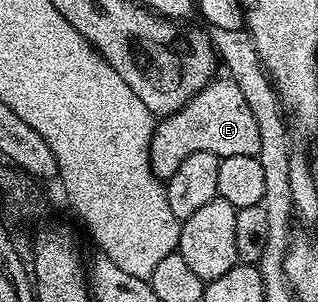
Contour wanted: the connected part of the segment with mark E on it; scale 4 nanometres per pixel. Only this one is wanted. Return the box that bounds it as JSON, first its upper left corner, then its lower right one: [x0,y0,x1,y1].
[151,79,259,182]

